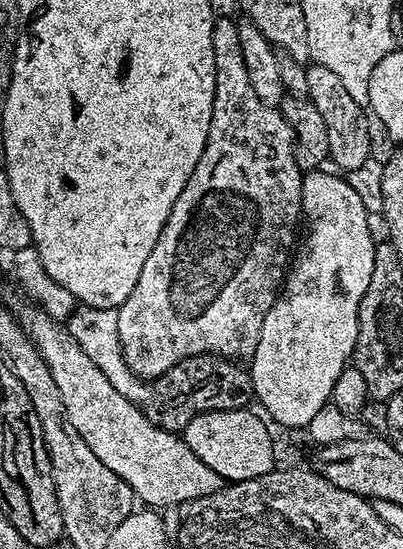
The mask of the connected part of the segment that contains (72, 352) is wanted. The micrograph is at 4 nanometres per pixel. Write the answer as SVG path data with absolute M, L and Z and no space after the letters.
M25 303L20 313L18 309L18 320L38 347L46 367L50 367L54 387L58 387L58 395L62 395L62 407L70 423L74 423L74 431L86 439L86 447L90 447L114 475L121 477L145 506L186 503L221 489L222 478L186 447L183 436L168 433L150 423L137 402L114 391L110 379L94 367L90 355L78 347L61 322L50 319L46 311L31 303Z

